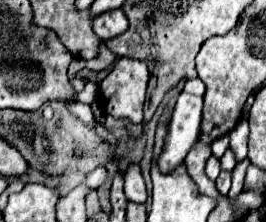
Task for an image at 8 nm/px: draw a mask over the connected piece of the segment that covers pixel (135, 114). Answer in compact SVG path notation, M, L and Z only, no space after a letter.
M118 58L112 72L100 82L100 102L106 114L128 118L138 124L144 120L148 66L136 58Z

